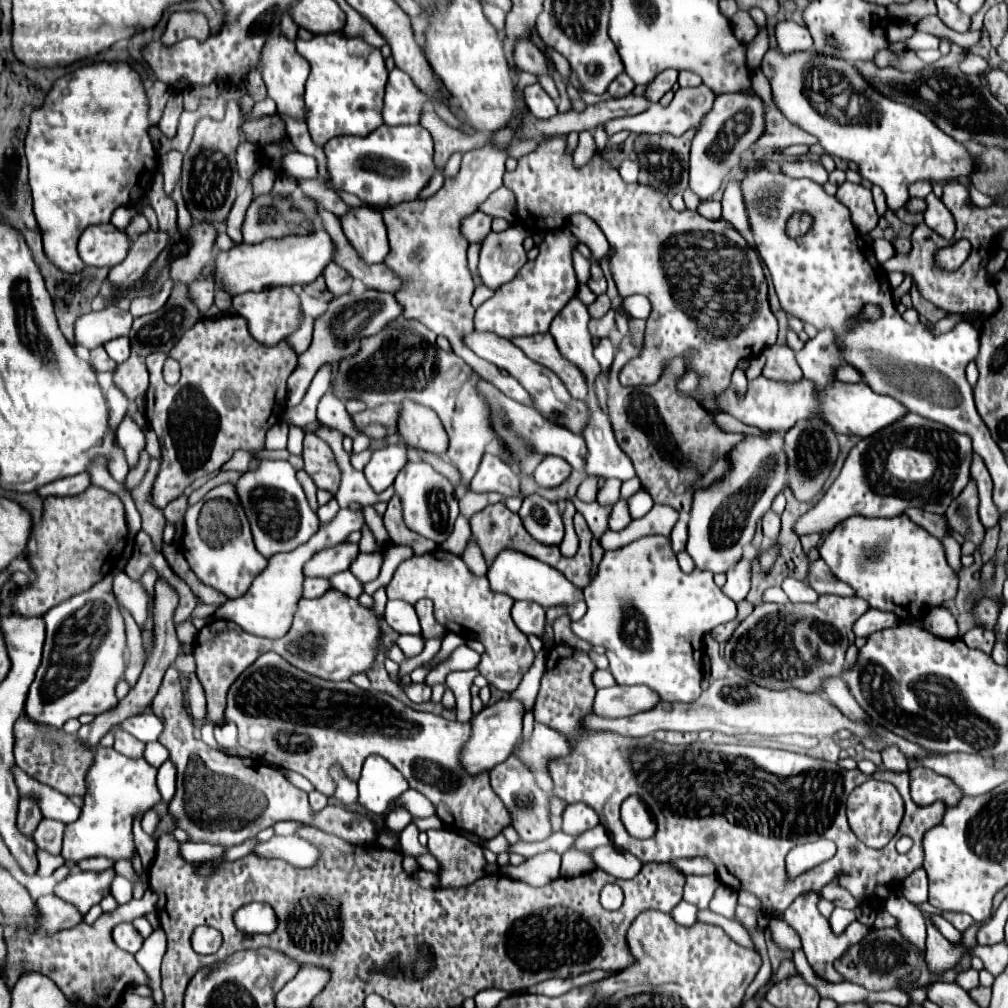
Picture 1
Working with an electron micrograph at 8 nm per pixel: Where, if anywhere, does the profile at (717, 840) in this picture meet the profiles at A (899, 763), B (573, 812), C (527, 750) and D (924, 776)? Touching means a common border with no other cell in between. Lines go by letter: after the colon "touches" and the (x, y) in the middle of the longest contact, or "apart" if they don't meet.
A: touches (893, 771)
B: touches (589, 806)
C: touches (561, 757)
D: touches (920, 804)

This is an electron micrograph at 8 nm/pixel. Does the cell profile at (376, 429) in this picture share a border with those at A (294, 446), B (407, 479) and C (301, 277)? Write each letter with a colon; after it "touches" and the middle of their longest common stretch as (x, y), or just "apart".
A: apart
B: apart
C: apart

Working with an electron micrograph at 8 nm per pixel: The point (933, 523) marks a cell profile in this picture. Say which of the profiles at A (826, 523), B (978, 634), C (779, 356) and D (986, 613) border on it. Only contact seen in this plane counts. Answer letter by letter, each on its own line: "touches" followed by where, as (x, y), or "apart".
A: touches (923, 510)
B: apart
C: apart
D: apart

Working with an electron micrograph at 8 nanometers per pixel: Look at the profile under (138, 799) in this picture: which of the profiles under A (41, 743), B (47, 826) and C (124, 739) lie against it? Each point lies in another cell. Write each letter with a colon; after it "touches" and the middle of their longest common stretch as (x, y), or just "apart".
A: touches (87, 771)
B: touches (62, 838)
C: touches (126, 754)

